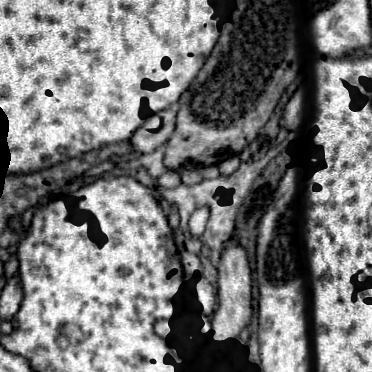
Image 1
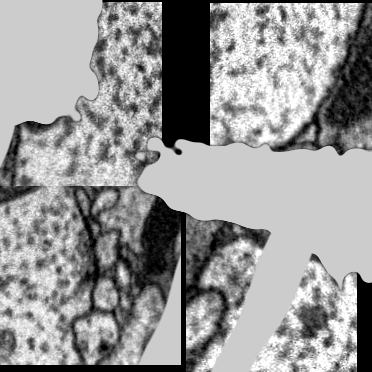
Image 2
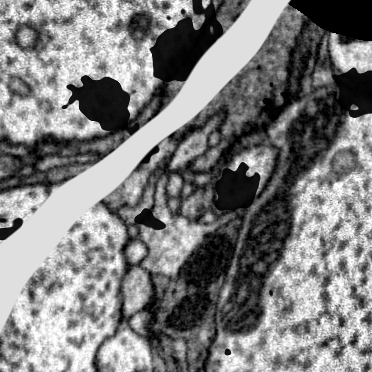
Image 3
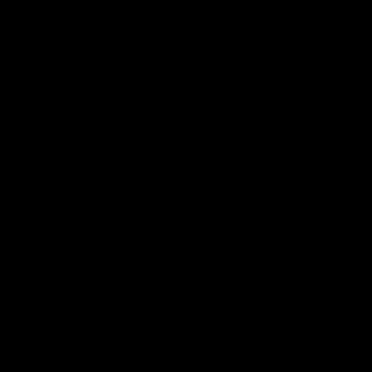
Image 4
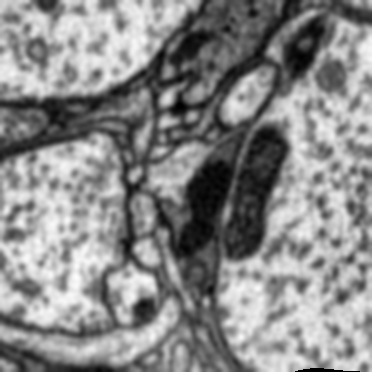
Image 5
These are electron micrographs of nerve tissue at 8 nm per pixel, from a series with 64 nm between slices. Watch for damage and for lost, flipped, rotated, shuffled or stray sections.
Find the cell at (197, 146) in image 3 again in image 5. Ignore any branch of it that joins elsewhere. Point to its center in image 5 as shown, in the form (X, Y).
(168, 99)

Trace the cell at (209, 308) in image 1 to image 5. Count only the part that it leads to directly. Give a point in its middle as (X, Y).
(147, 252)

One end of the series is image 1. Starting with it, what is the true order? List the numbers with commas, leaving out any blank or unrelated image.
1, 2, 5, 3

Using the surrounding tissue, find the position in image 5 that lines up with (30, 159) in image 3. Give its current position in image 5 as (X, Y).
(49, 116)

